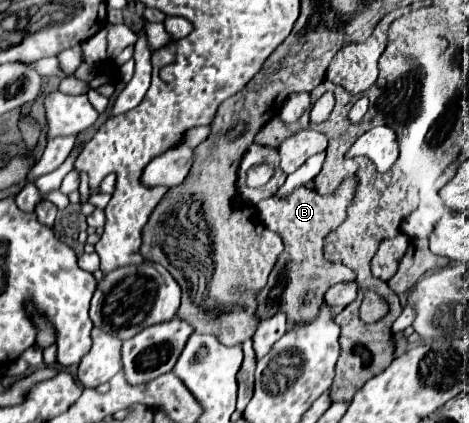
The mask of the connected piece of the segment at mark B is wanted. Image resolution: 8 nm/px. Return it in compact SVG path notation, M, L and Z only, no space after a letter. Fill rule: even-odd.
M252 144L248 148L248 152L244 154L240 170L238 170L238 192L244 198L244 202L256 204L260 222L268 230L278 232L286 246L268 278L268 284L258 292L256 318L258 320L272 318L272 314L284 312L288 316L288 324L296 326L298 322L310 322L310 318L318 316L320 302L330 286L334 286L338 282L354 280L354 272L348 270L344 264L334 264L324 258L322 240L326 238L326 234L334 232L346 220L346 210L348 210L350 202L354 202L358 180L356 180L356 176L348 176L338 186L338 190L334 190L332 194L326 194L326 196L302 186L302 188L296 188L286 200L276 200L276 198L264 200L266 196L274 194L284 184L284 180L286 180L286 174L280 170L278 152L270 150L266 146L260 146L260 144ZM256 164L270 164L274 168L274 176L260 188L248 188L246 172L250 166L256 166Z

